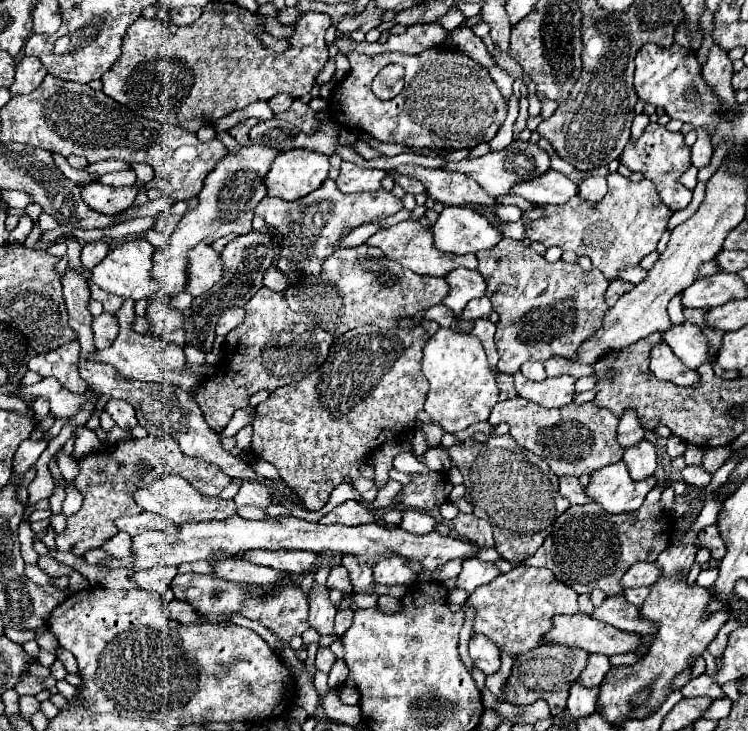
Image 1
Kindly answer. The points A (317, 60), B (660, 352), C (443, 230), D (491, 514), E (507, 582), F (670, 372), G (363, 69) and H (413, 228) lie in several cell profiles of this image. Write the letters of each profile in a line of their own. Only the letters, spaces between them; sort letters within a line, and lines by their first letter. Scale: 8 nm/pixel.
A
B F
C
D
E
G
H

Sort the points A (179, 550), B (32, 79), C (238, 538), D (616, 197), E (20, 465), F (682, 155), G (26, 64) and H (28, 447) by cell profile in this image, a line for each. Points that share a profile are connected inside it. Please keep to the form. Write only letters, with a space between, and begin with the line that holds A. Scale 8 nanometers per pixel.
A C
B G
D
E H
F

